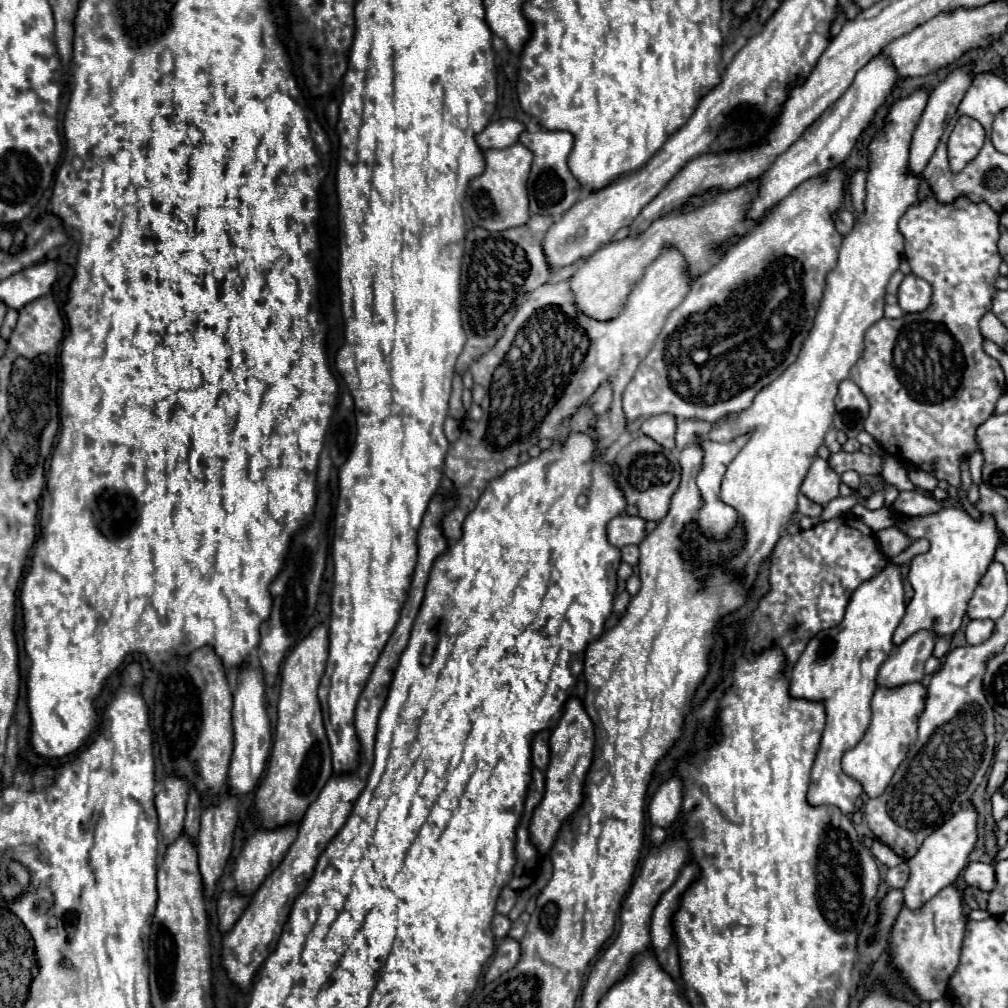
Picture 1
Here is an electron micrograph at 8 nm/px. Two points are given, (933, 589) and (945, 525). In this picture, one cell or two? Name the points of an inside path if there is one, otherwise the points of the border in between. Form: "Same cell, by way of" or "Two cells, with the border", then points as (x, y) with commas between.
Same cell, by way of (932, 578), (941, 554)

